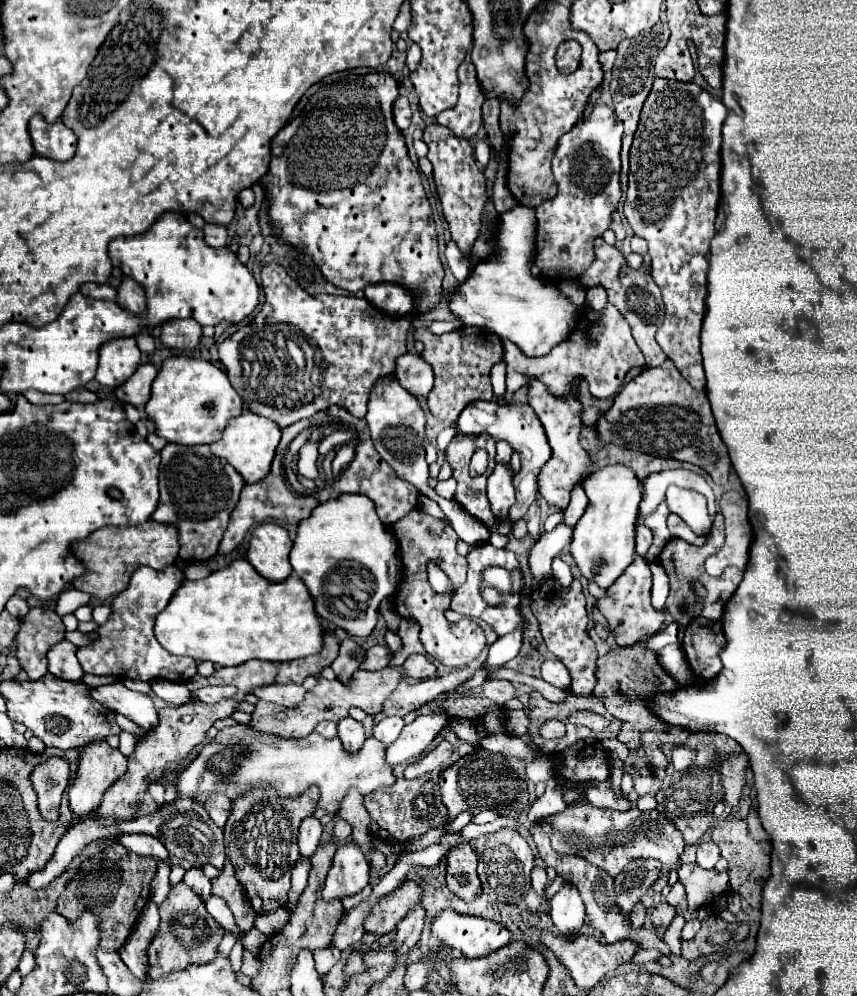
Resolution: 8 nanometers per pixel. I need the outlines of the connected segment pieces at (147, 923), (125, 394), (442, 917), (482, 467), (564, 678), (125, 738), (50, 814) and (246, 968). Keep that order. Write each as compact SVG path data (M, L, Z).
M148 902L148 906L144 908L144 914L136 922L136 926L132 928L132 934L128 936L128 942L124 942L124 946L118 950L122 962L140 980L146 978L146 970L148 970L146 950L148 950L150 942L156 936L158 924L160 924L158 904L156 902Z
M142 364L122 386L114 390L114 394L120 402L132 406L144 406L150 398L150 384L154 378L156 378L156 368L152 364Z
M444 910L436 916L436 920L432 922L432 934L440 938L442 946L456 948L466 958L488 956L510 942L510 932L502 924L496 924L492 920L484 920L484 918L476 918L476 916L464 916L464 914L458 914L454 910Z
M476 450L474 456L472 456L472 462L470 462L470 474L480 476L480 474L486 472L486 466L488 466L488 452Z
M560 660L542 662L542 678L548 684L552 684L556 688L562 688L562 690L566 690L570 686L570 674L568 674L566 666Z
M122 732L122 734L120 734L120 746L118 746L118 748L122 750L124 756L130 756L130 754L132 754L134 744L136 744L136 738L134 738L130 732Z
M51 757L32 770L30 780L38 794L38 810L44 820L58 820L58 806L64 788L68 786L70 766L65 758Z
M244 950L244 958L242 958L242 972L244 972L246 976L250 976L250 978L256 978L258 970L260 970L260 960L258 960L254 954L250 954L248 950Z

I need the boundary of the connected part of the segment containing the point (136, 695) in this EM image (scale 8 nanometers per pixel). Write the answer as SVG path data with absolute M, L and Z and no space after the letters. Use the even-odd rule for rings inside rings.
M122 682L88 688L88 696L100 702L104 708L124 714L126 718L136 722L146 732L158 722L158 712L154 708L152 698L148 694L128 690Z

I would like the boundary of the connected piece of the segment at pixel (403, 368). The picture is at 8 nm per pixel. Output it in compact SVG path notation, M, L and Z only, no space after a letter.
M402 354L396 360L394 378L400 382L402 388L412 392L416 398L428 396L434 384L432 366L420 354Z

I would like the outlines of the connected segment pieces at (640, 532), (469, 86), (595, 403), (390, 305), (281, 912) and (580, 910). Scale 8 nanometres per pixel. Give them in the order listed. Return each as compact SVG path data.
M638 520L636 522L636 552L644 556L650 544L652 544L652 532L642 524L642 520Z
M462 62L458 68L458 80L460 80L460 98L458 104L452 110L440 112L436 116L436 122L450 128L456 136L470 140L476 136L476 132L482 128L482 102L484 92L476 78L476 68L472 62Z
M582 380L580 382L580 400L584 402L584 424L586 426L596 426L596 422L598 422L598 418L600 416L604 416L606 414L606 410L612 406L612 402L614 402L614 398L608 398L608 400L598 400L598 398L594 398L590 392L588 392L588 382L586 380Z
M372 284L364 288L364 294L368 302L372 302L378 310L384 310L392 316L404 316L408 312L414 312L412 306L412 294L400 286L392 284Z
M278 908L274 912L263 912L255 918L254 927L262 930L265 936L272 936L276 930L282 930L284 924L290 918L290 910L288 908Z
M564 884L550 900L550 916L562 936L574 936L584 924L584 902L572 884Z

